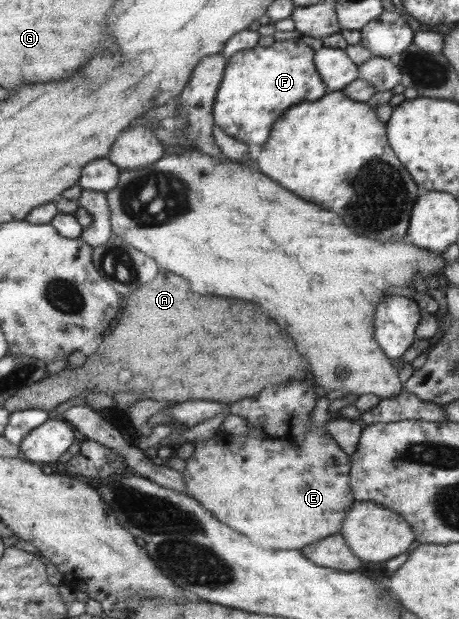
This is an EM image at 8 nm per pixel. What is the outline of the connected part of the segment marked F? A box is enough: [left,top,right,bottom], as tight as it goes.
[213,39,329,149]

